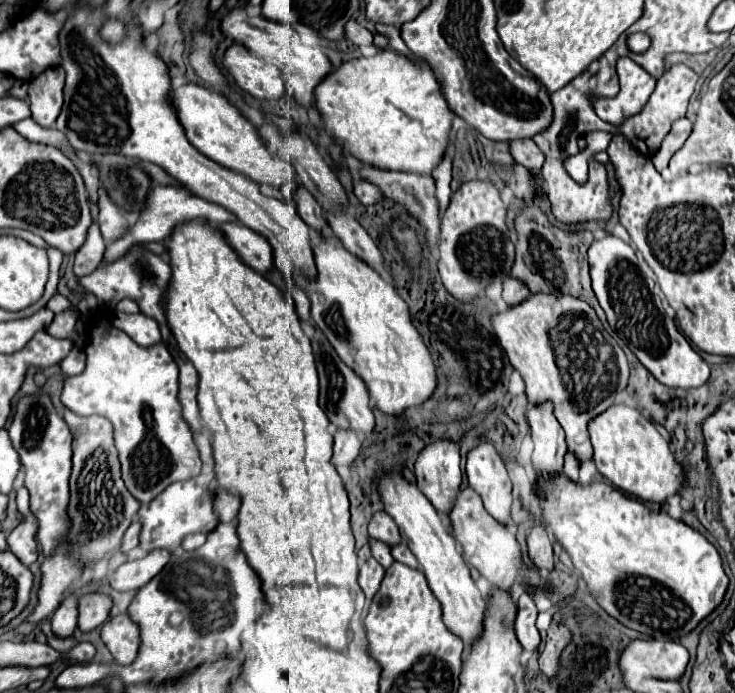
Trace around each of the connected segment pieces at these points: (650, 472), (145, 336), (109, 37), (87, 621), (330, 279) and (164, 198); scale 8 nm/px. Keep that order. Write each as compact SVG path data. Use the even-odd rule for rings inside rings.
M613 405L589 423L589 433L597 471L617 489L649 503L665 503L667 497L677 495L679 489L687 485L687 475L675 461L669 441L665 441L655 425L637 409L629 405Z
M113 313L113 325L123 329L135 343L139 345L155 345L161 343L161 333L159 327L153 319L135 313L135 315L127 315L127 313Z
M109 19L101 27L101 37L109 43L117 43L117 41L121 41L121 37L125 37L125 25L121 25L121 21L117 21L117 19Z
M93 591L93 593L81 595L79 603L77 603L77 611L79 611L77 629L83 633L89 633L95 627L103 625L109 619L111 607L113 607L113 601L105 593Z
M319 237L313 253L317 279L305 287L311 301L311 317L341 361L365 381L371 405L385 415L403 415L405 409L419 407L431 399L437 387L437 369L409 317L407 303L381 275L347 253L335 237Z
M155 185L149 193L149 201L147 201L147 207L143 209L143 213L139 215L137 223L131 227L129 235L125 235L121 241L113 241L107 249L107 263L113 263L115 257L123 255L129 245L135 245L135 243L149 243L149 241L163 241L165 237L171 235L171 231L179 225L179 223L185 223L185 221L191 221L191 219L209 219L211 223L229 223L229 221L237 221L237 217L227 211L225 207L219 207L215 203L209 203L201 197L195 197L191 195L187 189L183 187L163 187L163 185Z

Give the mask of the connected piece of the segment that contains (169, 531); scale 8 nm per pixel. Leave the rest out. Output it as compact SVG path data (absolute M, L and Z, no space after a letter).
M197 475L189 481L173 483L147 505L147 511L139 509L137 511L137 521L141 523L139 549L143 549L145 553L155 549L167 549L173 553L181 545L185 535L211 533L217 527L213 497L209 491L211 481L213 481L213 475Z

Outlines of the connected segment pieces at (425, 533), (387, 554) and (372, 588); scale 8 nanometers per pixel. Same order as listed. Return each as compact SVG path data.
M381 473L375 481L379 481L381 501L385 503L385 511L399 525L403 541L407 543L411 553L417 557L417 561L427 577L429 589L441 603L445 627L449 627L449 631L463 641L465 651L471 649L471 645L483 633L483 621L485 621L485 613L487 613L489 605L487 605L487 599L483 599L477 585L473 583L473 579L469 575L469 567L463 561L461 553L457 553L457 541L449 533L449 525L445 527L445 519L435 513L433 505L417 489L417 485L407 483L401 475Z
M371 539L371 551L373 551L373 557L387 569L387 567L391 567L391 563L395 561L393 559L393 555L391 555L391 547L389 545L385 545L385 543L381 543L381 541L375 541L375 539Z
M369 559L369 561L361 567L361 571L359 571L359 585L361 585L361 589L363 589L365 597L367 597L367 601L377 593L377 589L379 589L379 585L381 585L383 577L385 577L385 569L383 569L375 559Z

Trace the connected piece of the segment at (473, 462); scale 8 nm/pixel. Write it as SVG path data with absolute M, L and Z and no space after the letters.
M481 443L467 455L469 487L479 493L487 513L505 527L513 527L513 485L505 463L491 443Z

